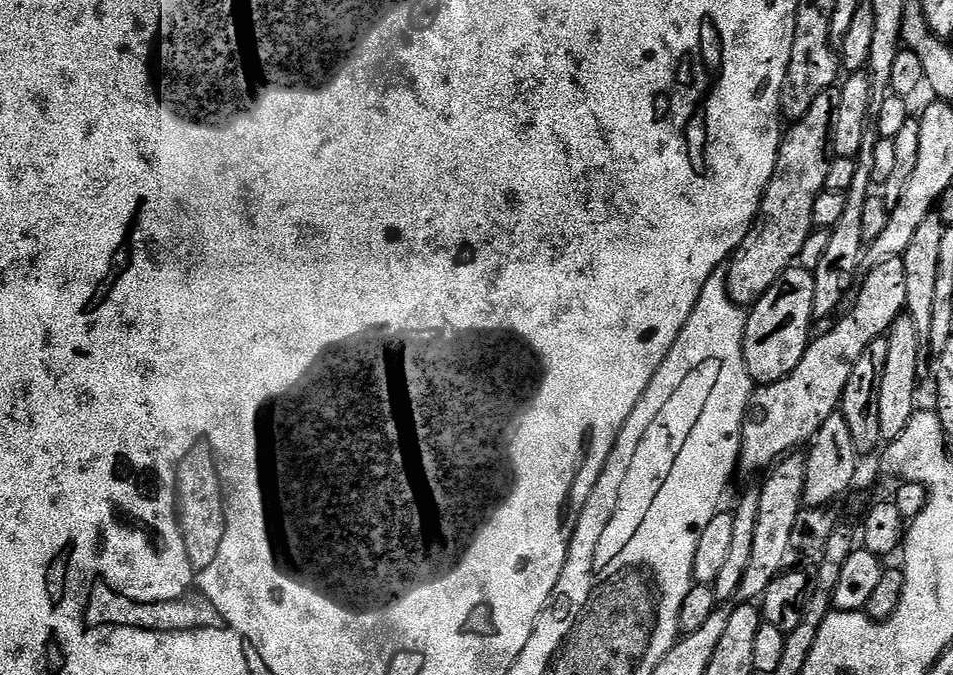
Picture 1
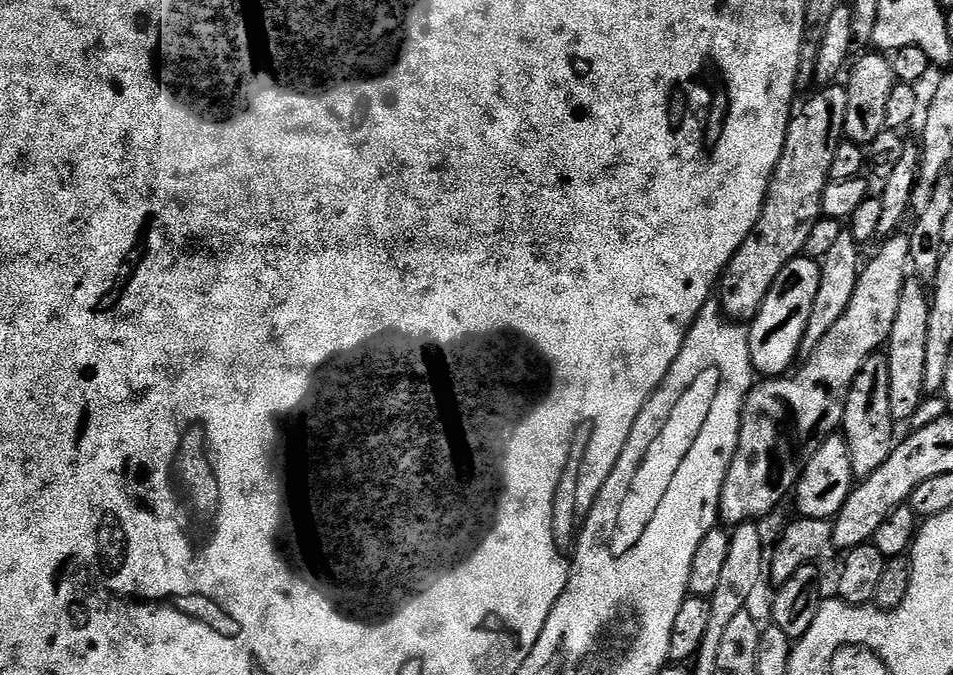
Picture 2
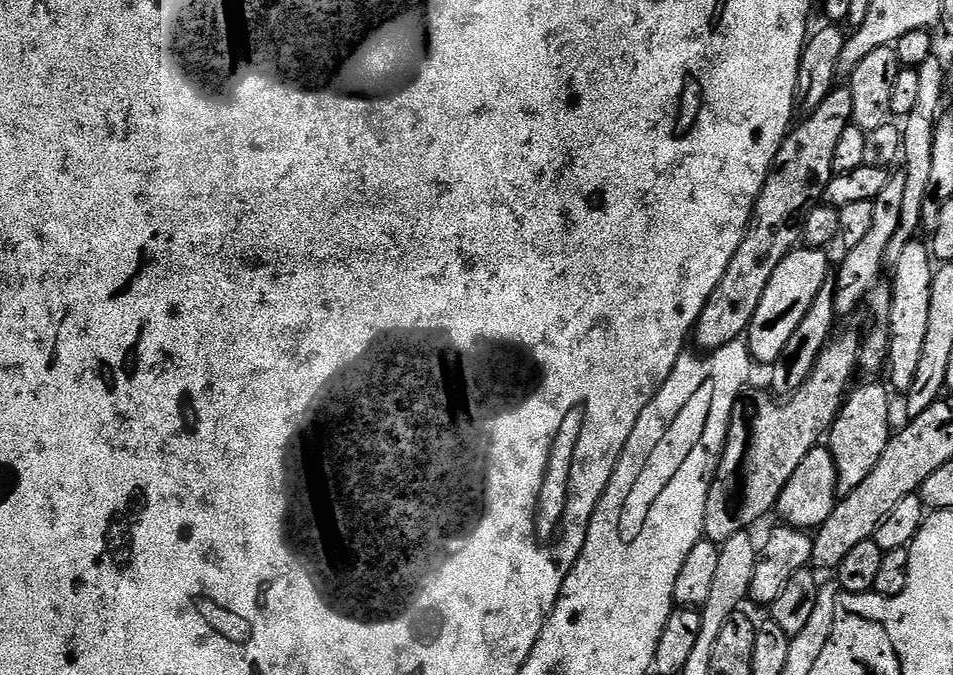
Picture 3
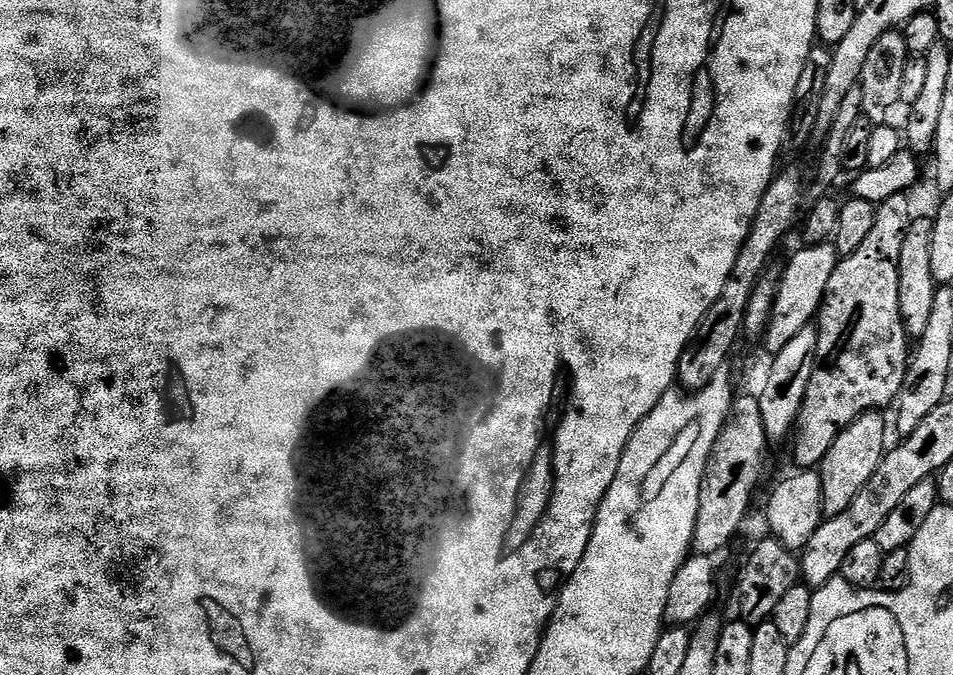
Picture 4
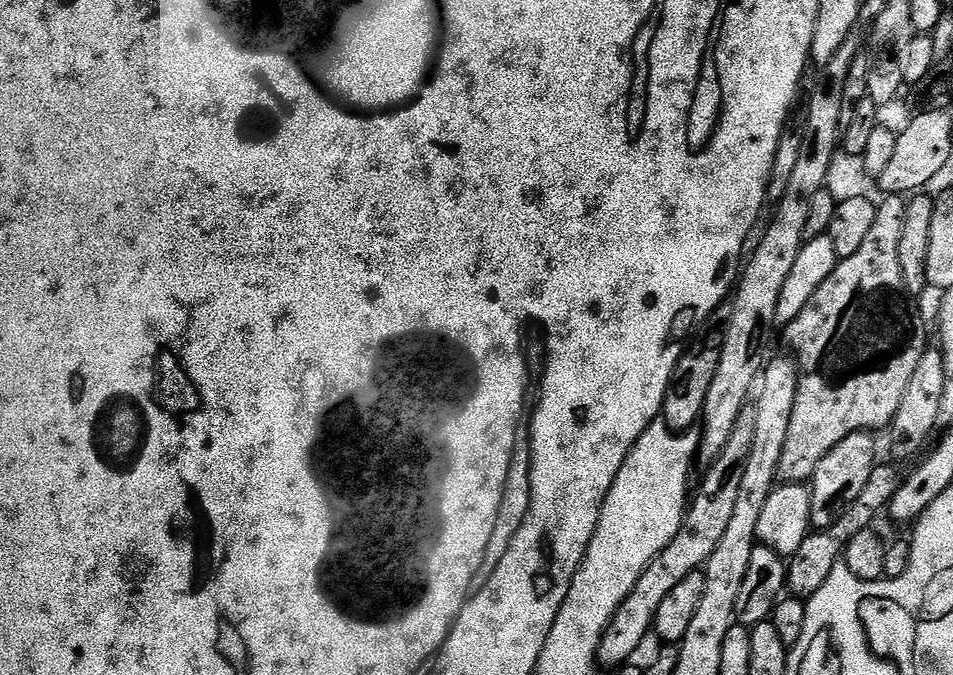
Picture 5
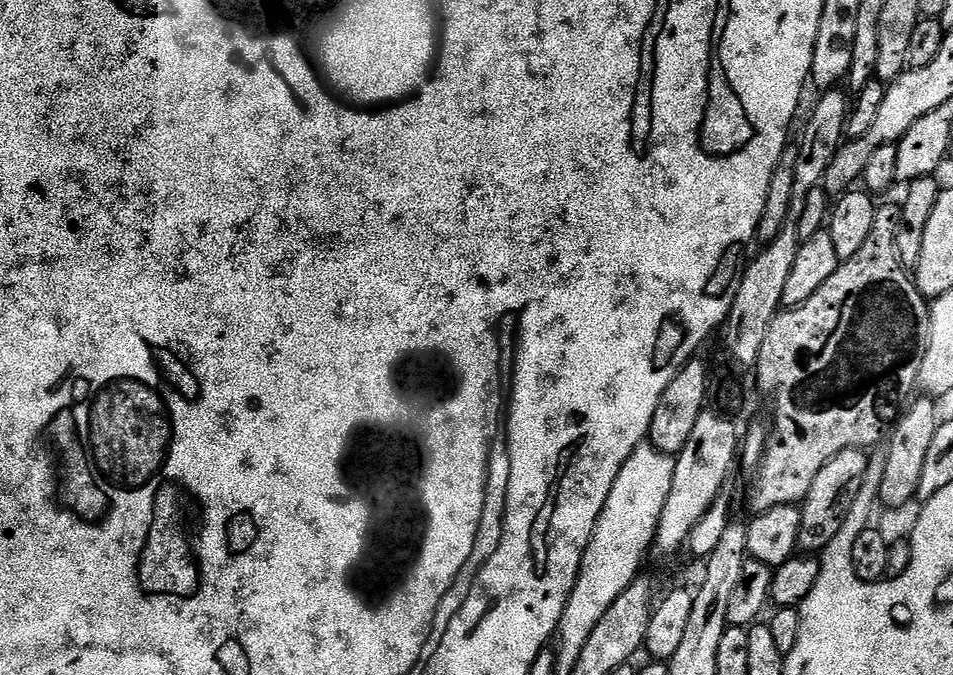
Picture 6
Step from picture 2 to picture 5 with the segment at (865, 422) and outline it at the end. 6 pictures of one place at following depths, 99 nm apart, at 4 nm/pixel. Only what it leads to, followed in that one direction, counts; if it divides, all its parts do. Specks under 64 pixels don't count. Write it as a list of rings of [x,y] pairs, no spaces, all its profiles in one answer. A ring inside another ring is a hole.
[[[867,431],[850,434],[850,438],[842,438],[822,462],[814,470],[810,481],[810,522],[815,531],[821,532],[838,522],[850,506],[854,506],[854,501],[858,494],[862,494],[866,482],[870,482],[870,474],[875,470],[878,463],[876,457],[875,435]]]

